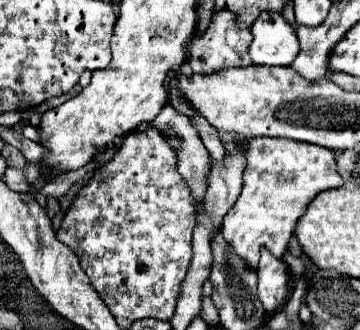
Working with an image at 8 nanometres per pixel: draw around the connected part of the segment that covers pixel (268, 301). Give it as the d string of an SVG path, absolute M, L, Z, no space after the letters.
M262 248L262 258L258 266L258 296L266 312L274 312L278 306L284 306L288 292L290 292L288 266L280 258L274 258L266 248Z

